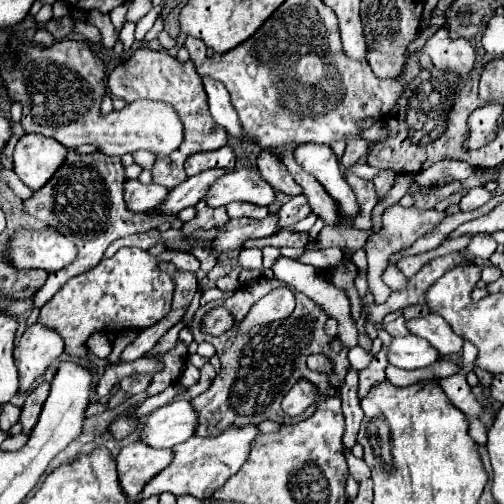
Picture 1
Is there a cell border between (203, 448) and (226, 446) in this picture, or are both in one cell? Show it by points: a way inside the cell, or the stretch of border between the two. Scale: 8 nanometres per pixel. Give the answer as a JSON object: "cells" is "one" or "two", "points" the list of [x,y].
{"cells":"one","points":[[215,449]]}

